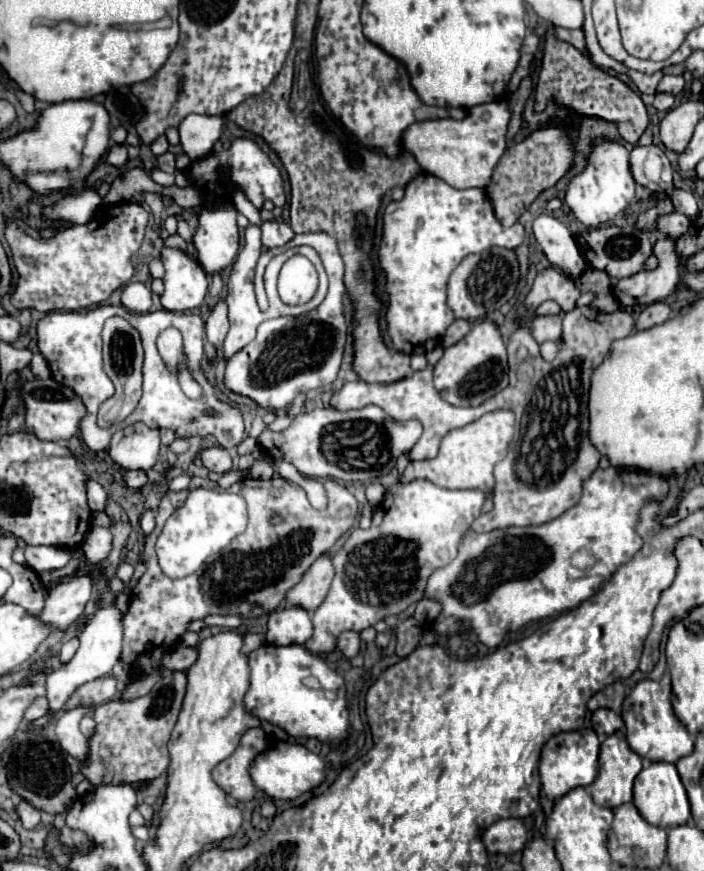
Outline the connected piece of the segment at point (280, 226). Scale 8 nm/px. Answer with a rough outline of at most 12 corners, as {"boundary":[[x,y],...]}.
{"boundary":[[263,222],[265,248],[285,246],[295,232],[285,222]]}

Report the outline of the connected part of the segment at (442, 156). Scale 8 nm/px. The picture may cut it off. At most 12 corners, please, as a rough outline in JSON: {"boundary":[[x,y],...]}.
{"boundary":[[507,100],[425,120],[401,146],[453,188],[487,188],[505,152]]}

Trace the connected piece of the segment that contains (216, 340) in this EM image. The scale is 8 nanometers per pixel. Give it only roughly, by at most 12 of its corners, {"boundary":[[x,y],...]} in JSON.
{"boundary":[[219,300],[205,322],[207,340],[221,352],[229,330],[227,304]]}

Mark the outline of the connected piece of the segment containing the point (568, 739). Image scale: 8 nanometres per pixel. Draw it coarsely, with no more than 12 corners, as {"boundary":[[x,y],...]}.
{"boundary":[[593,730],[559,732],[541,750],[541,790],[557,800],[597,776]]}

